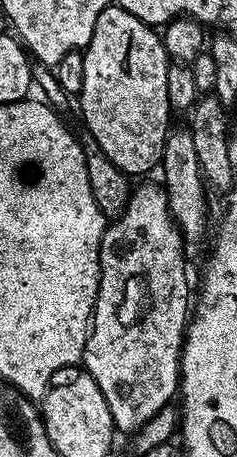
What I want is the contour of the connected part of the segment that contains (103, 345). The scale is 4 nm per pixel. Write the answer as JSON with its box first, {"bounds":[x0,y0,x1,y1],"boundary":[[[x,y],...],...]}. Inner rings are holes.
{"bounds":[82,183,192,434],"boundary":[[[161,183],[142,184],[131,191],[126,202],[126,209],[117,219],[111,219],[104,230],[104,238],[100,242],[100,286],[98,297],[94,299],[94,318],[90,321],[90,337],[86,339],[86,349],[82,355],[84,371],[94,379],[96,386],[100,386],[100,394],[104,394],[104,402],[108,402],[108,410],[112,410],[115,429],[119,433],[130,432],[137,434],[144,425],[162,408],[175,399],[180,388],[180,369],[182,366],[182,341],[188,327],[188,313],[192,308],[192,288],[186,281],[186,252],[182,239],[182,230],[178,227],[170,213],[166,189]]]}

